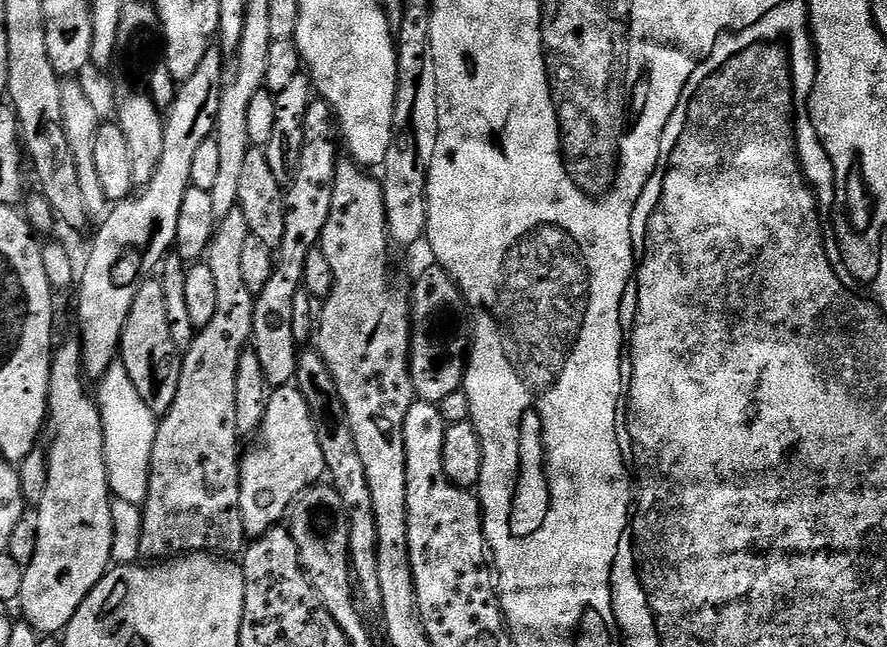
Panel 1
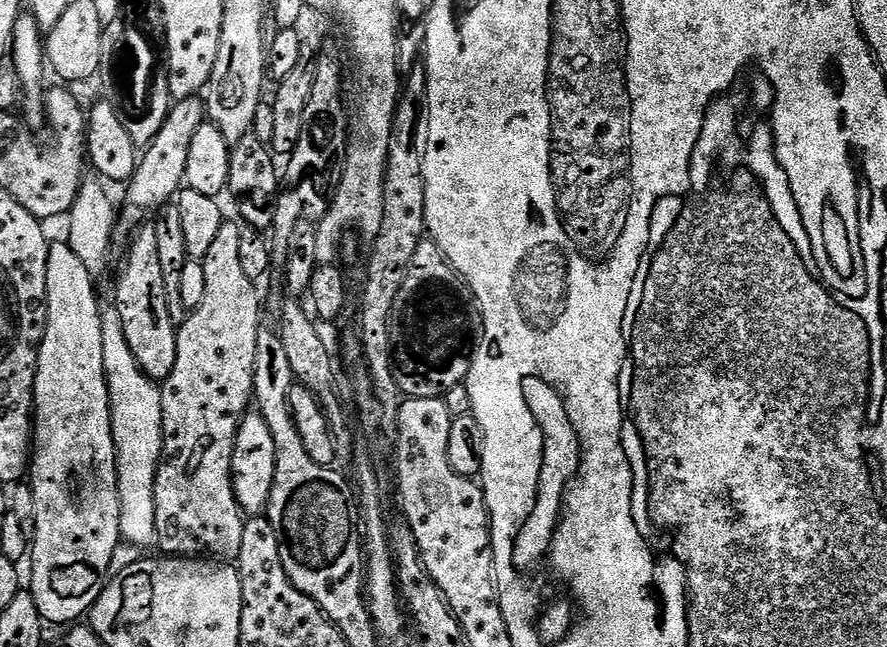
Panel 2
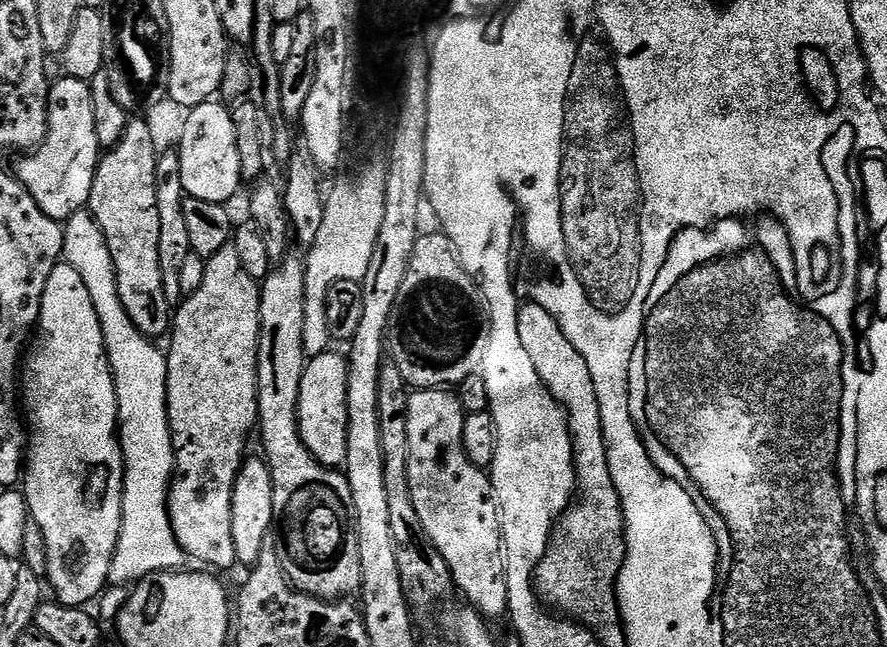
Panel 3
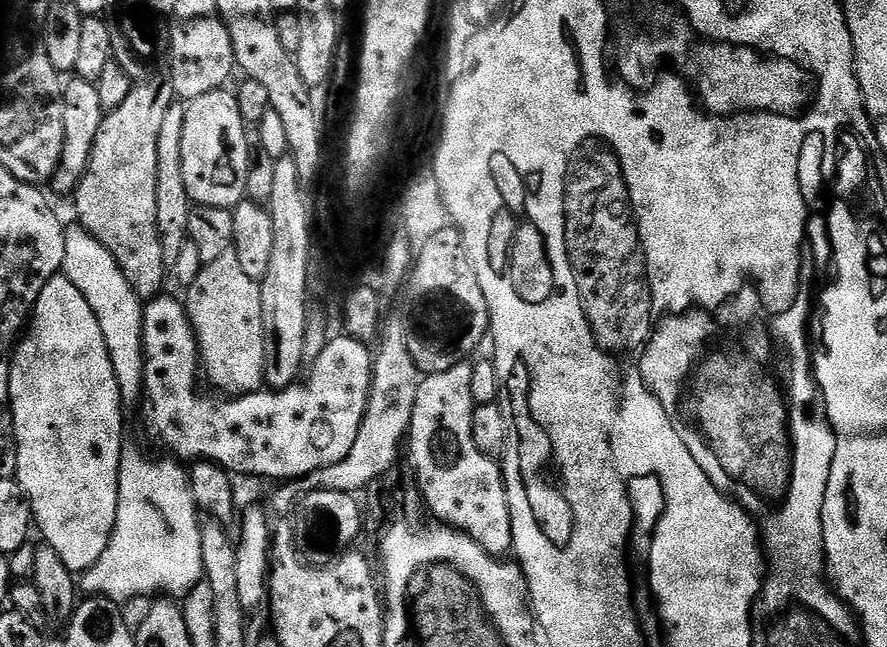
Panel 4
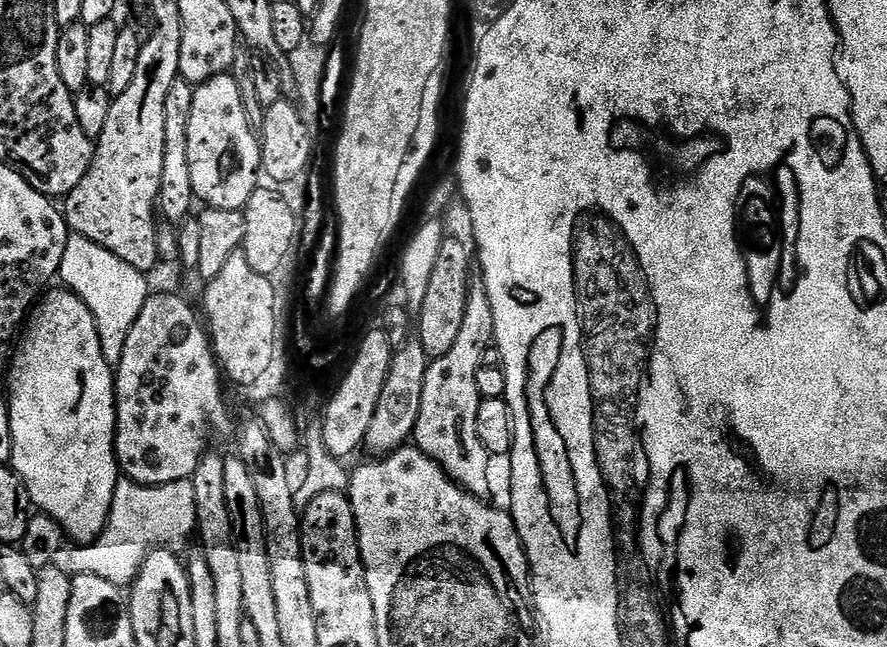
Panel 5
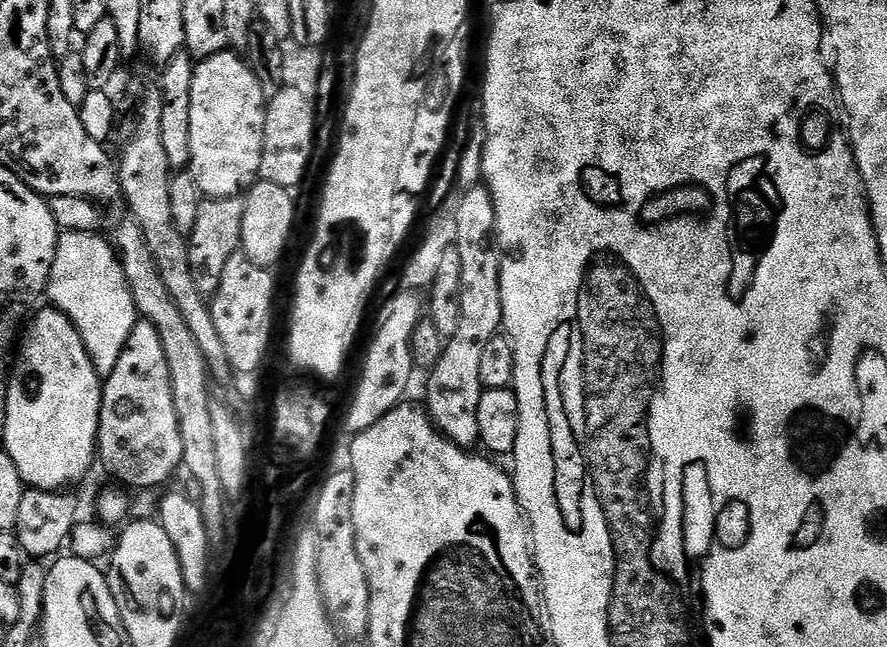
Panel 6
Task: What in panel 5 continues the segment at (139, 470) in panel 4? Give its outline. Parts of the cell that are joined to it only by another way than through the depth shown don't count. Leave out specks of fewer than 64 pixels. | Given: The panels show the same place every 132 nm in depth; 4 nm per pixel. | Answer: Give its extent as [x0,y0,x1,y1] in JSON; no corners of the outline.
[67,478,196,586]

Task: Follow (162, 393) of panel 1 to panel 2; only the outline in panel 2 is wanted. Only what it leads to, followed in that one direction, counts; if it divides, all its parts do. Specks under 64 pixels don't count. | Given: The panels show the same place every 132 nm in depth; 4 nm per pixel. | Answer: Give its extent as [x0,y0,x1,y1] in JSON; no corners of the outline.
[114,227,178,382]

